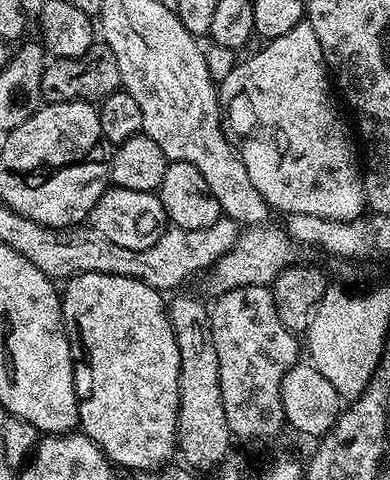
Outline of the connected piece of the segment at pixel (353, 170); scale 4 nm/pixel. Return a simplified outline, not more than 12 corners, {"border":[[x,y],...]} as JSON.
{"border":[[308,20],[223,80],[274,211],[354,222],[359,150]]}

